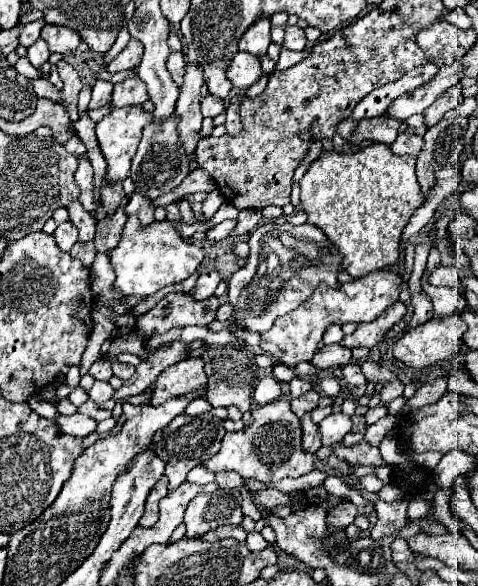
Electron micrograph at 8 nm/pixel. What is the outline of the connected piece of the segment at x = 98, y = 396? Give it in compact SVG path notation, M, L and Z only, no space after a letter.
M94 382L92 390L88 394L96 404L104 404L114 396L114 388L110 386L110 382Z

